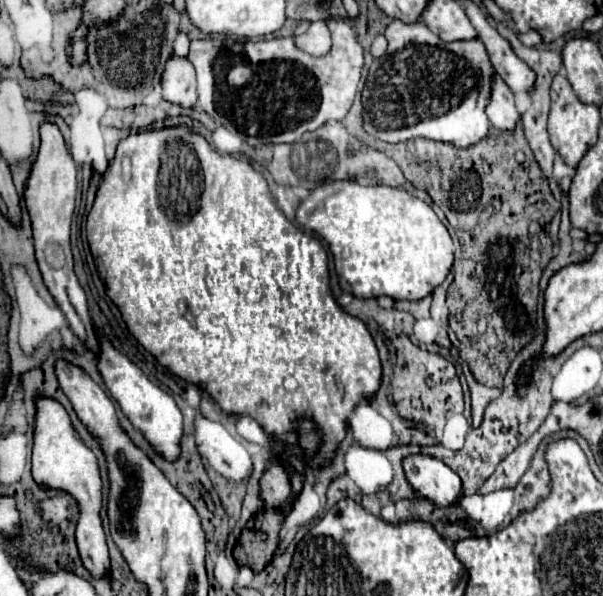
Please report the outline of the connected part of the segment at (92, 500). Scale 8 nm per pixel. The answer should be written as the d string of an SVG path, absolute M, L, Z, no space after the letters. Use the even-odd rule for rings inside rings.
M38 399L36 429L34 429L34 449L32 449L32 475L36 483L62 489L78 499L80 521L76 527L76 543L84 567L94 579L110 577L110 557L106 547L106 537L100 519L102 507L102 479L98 471L98 461L94 453L74 437L74 427L66 409L56 399Z

